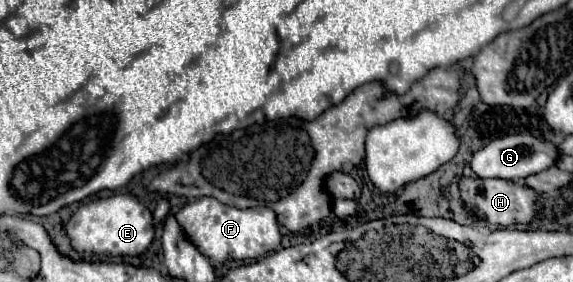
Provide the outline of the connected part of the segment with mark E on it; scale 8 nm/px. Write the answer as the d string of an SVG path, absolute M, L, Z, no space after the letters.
M118 193L112 197L84 203L68 221L66 233L72 239L74 249L100 253L100 255L138 255L148 249L154 239L152 211L132 193Z

